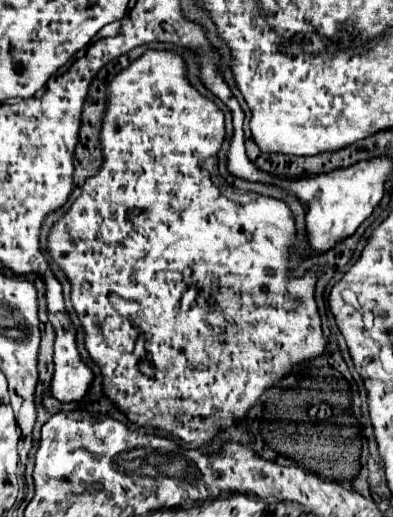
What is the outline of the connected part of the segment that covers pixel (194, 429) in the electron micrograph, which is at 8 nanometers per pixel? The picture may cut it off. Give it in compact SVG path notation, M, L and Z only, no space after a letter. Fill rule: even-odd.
M167 49L145 51L145 55L131 61L129 67L119 71L107 83L105 91L107 91L107 103L105 103L105 115L103 115L101 133L99 133L103 163L101 163L99 171L85 181L81 195L75 199L75 203L69 207L69 211L59 221L53 223L49 237L47 237L47 253L65 271L65 275L71 283L71 303L75 305L77 317L79 317L83 333L85 333L85 349L87 349L91 361L99 367L99 371L103 375L105 395L115 403L115 407L121 409L121 413L125 413L125 417L131 423L135 423L139 427L159 429L171 437L185 441L185 443L205 445L205 443L211 443L221 431L235 427L241 421L241 417L247 417L247 413L255 407L257 399L267 389L271 389L277 381L291 375L295 367L299 367L305 361L313 361L313 359L319 359L321 355L325 355L327 341L325 341L323 331L321 331L321 317L319 317L319 309L317 309L317 301L315 301L315 285L317 285L317 279L323 275L323 267L315 265L313 269L303 273L303 277L291 277L289 251L291 251L293 243L297 241L297 227L295 227L293 213L283 199L259 195L259 199L255 203L239 205L237 201L227 199L223 189L211 181L211 175L203 169L203 161L207 157L215 157L219 153L223 141L225 141L225 115L211 99L203 97L189 83L187 65L179 53L167 51ZM183 267L193 269L193 285L199 287L199 297L197 297L197 303L191 311L189 310L195 302L198 291L196 287L188 288L183 281L183 276L191 275L191 271L183 271ZM213 283L219 283L219 293L215 297L213 309L207 311L205 301L207 301L207 295L211 293ZM135 301L140 303L140 310L132 320L143 333L135 331L129 317L123 317L132 316L133 309L136 308ZM137 333L143 339L143 351L139 351L139 353L135 351Z

